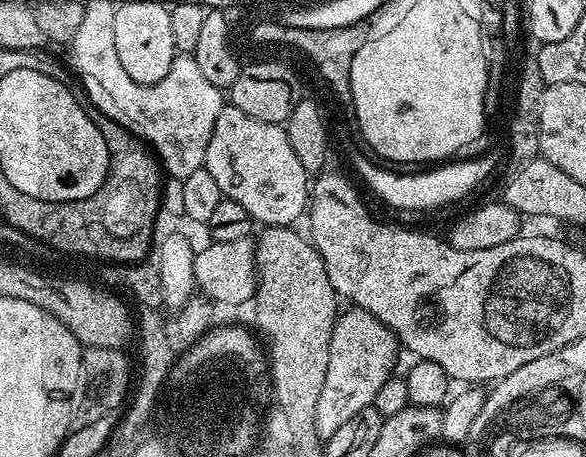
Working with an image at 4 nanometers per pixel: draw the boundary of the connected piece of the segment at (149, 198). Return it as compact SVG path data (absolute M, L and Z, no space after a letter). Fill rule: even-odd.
M82 87L75 91L75 99L87 117L99 125L103 135L107 137L107 146L113 155L111 162L111 179L101 193L101 209L105 225L111 233L125 239L129 243L129 255L139 255L141 251L150 252L152 248L153 231L156 228L156 216L161 208L163 196L163 173L161 165L150 146L144 145L139 136L124 129L119 123L106 116L95 119L101 111L93 105L87 91ZM95 110L95 115L91 111Z

